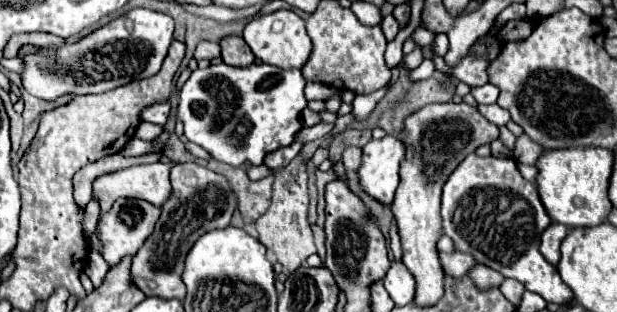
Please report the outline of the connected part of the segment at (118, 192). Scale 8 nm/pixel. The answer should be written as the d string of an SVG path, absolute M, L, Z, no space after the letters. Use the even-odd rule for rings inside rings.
M151 163L105 173L93 181L93 199L99 201L101 211L109 211L119 197L143 199L161 207L169 195L169 169L169 163Z

